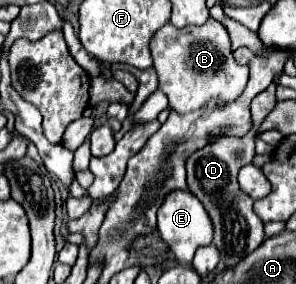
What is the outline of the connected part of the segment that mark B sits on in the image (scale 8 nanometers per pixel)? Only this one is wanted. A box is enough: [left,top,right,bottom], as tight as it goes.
[150,17,248,113]

